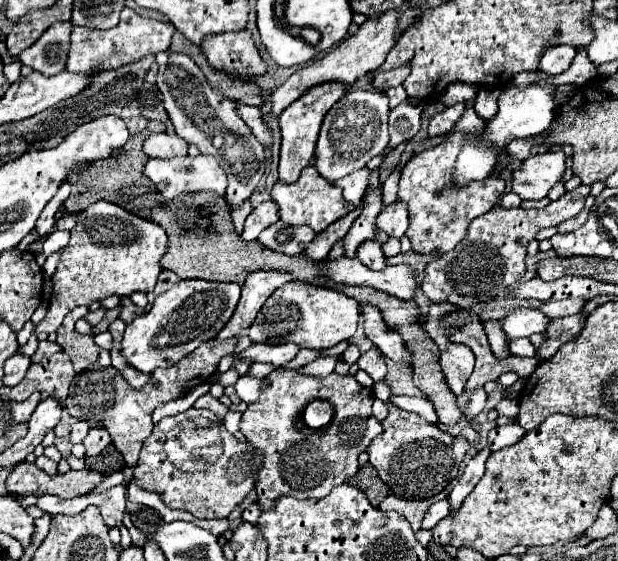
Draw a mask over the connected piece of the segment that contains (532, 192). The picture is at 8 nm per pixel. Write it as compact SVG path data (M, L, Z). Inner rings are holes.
M562 150L530 156L520 172L512 172L512 190L522 200L542 200L550 188L562 182L566 172L566 154Z

